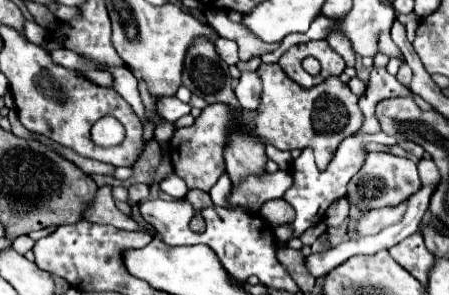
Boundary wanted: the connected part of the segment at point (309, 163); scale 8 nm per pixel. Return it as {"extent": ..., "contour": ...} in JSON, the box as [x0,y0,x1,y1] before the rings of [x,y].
{"extent":[283,133,393,237],"contour":[[[385,133],[351,135],[351,137],[347,137],[345,141],[341,141],[341,143],[345,143],[345,147],[339,147],[339,149],[337,149],[337,153],[333,155],[333,161],[327,165],[325,171],[319,171],[319,169],[317,169],[315,159],[313,159],[313,149],[303,149],[303,151],[301,151],[301,155],[293,161],[293,169],[291,169],[295,183],[293,183],[293,187],[291,187],[291,189],[285,193],[285,197],[283,197],[289,205],[293,205],[295,213],[297,213],[297,215],[295,215],[295,221],[291,223],[291,227],[295,229],[295,237],[301,235],[305,229],[317,225],[317,223],[325,217],[327,207],[329,207],[335,199],[345,197],[349,179],[361,169],[361,165],[363,165],[363,161],[365,161],[367,151],[363,149],[363,145],[369,143],[369,141],[375,141],[375,139],[393,139],[393,137],[389,137],[389,135],[385,135]]]}

